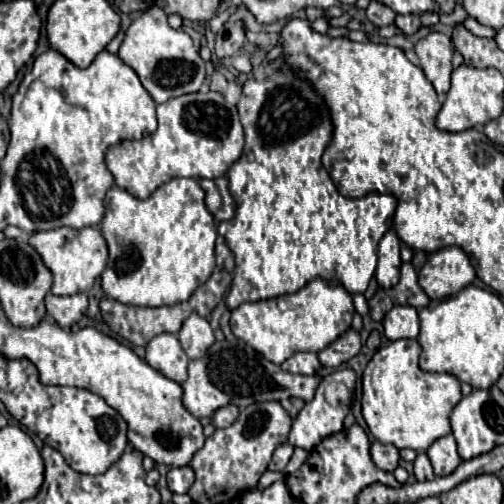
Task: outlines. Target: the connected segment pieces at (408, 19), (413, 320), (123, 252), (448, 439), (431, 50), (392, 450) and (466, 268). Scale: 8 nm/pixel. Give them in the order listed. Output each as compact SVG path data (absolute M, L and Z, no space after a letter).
M397 14L395 18L395 26L405 34L405 36L413 36L419 28L421 28L421 20L419 16L413 16L413 14Z
M393 306L383 320L385 336L389 340L417 338L419 336L419 314L413 306Z
M173 178L159 186L147 200L139 200L127 190L113 186L105 198L101 232L109 246L109 262L101 274L103 290L109 298L119 302L135 306L173 306L185 302L197 286L207 282L215 268L217 226L211 212L205 208L205 192L193 178Z
M447 434L433 442L433 446L427 450L429 460L433 464L433 470L437 476L447 476L451 470L455 470L463 460L457 454L457 444L453 434Z
M431 32L429 36L421 38L415 46L415 54L419 56L421 70L425 72L427 80L433 84L439 96L445 96L449 90L451 78L451 58L453 58L453 44L441 32Z
M373 442L371 446L371 458L373 462L387 472L393 472L397 468L399 462L399 450L391 444L381 444L381 442Z
M449 246L429 256L419 272L419 284L429 298L447 298L475 280L475 270L463 250Z

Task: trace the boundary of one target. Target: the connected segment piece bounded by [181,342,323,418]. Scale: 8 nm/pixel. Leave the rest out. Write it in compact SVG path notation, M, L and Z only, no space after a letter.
M215 342L203 358L189 362L189 378L183 382L183 404L195 418L209 418L215 410L235 404L235 406L249 406L267 400L283 400L283 398L299 398L309 402L315 396L317 386L321 384L323 376L303 376L283 372L281 366L265 360L259 352L255 352L245 342L237 342L235 346L227 342Z

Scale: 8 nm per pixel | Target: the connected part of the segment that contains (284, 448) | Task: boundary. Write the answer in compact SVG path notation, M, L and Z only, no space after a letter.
M281 444L275 452L273 452L273 470L283 470L285 466L287 466L287 462L289 462L289 458L291 458L291 454L293 454L293 446L289 446L289 444Z

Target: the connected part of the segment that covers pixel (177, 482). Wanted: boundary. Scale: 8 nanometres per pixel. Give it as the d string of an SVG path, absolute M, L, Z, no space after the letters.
M181 466L181 468L171 468L167 472L167 484L169 484L169 490L175 492L175 494L185 494L191 484L195 480L195 474L191 470L191 466Z

